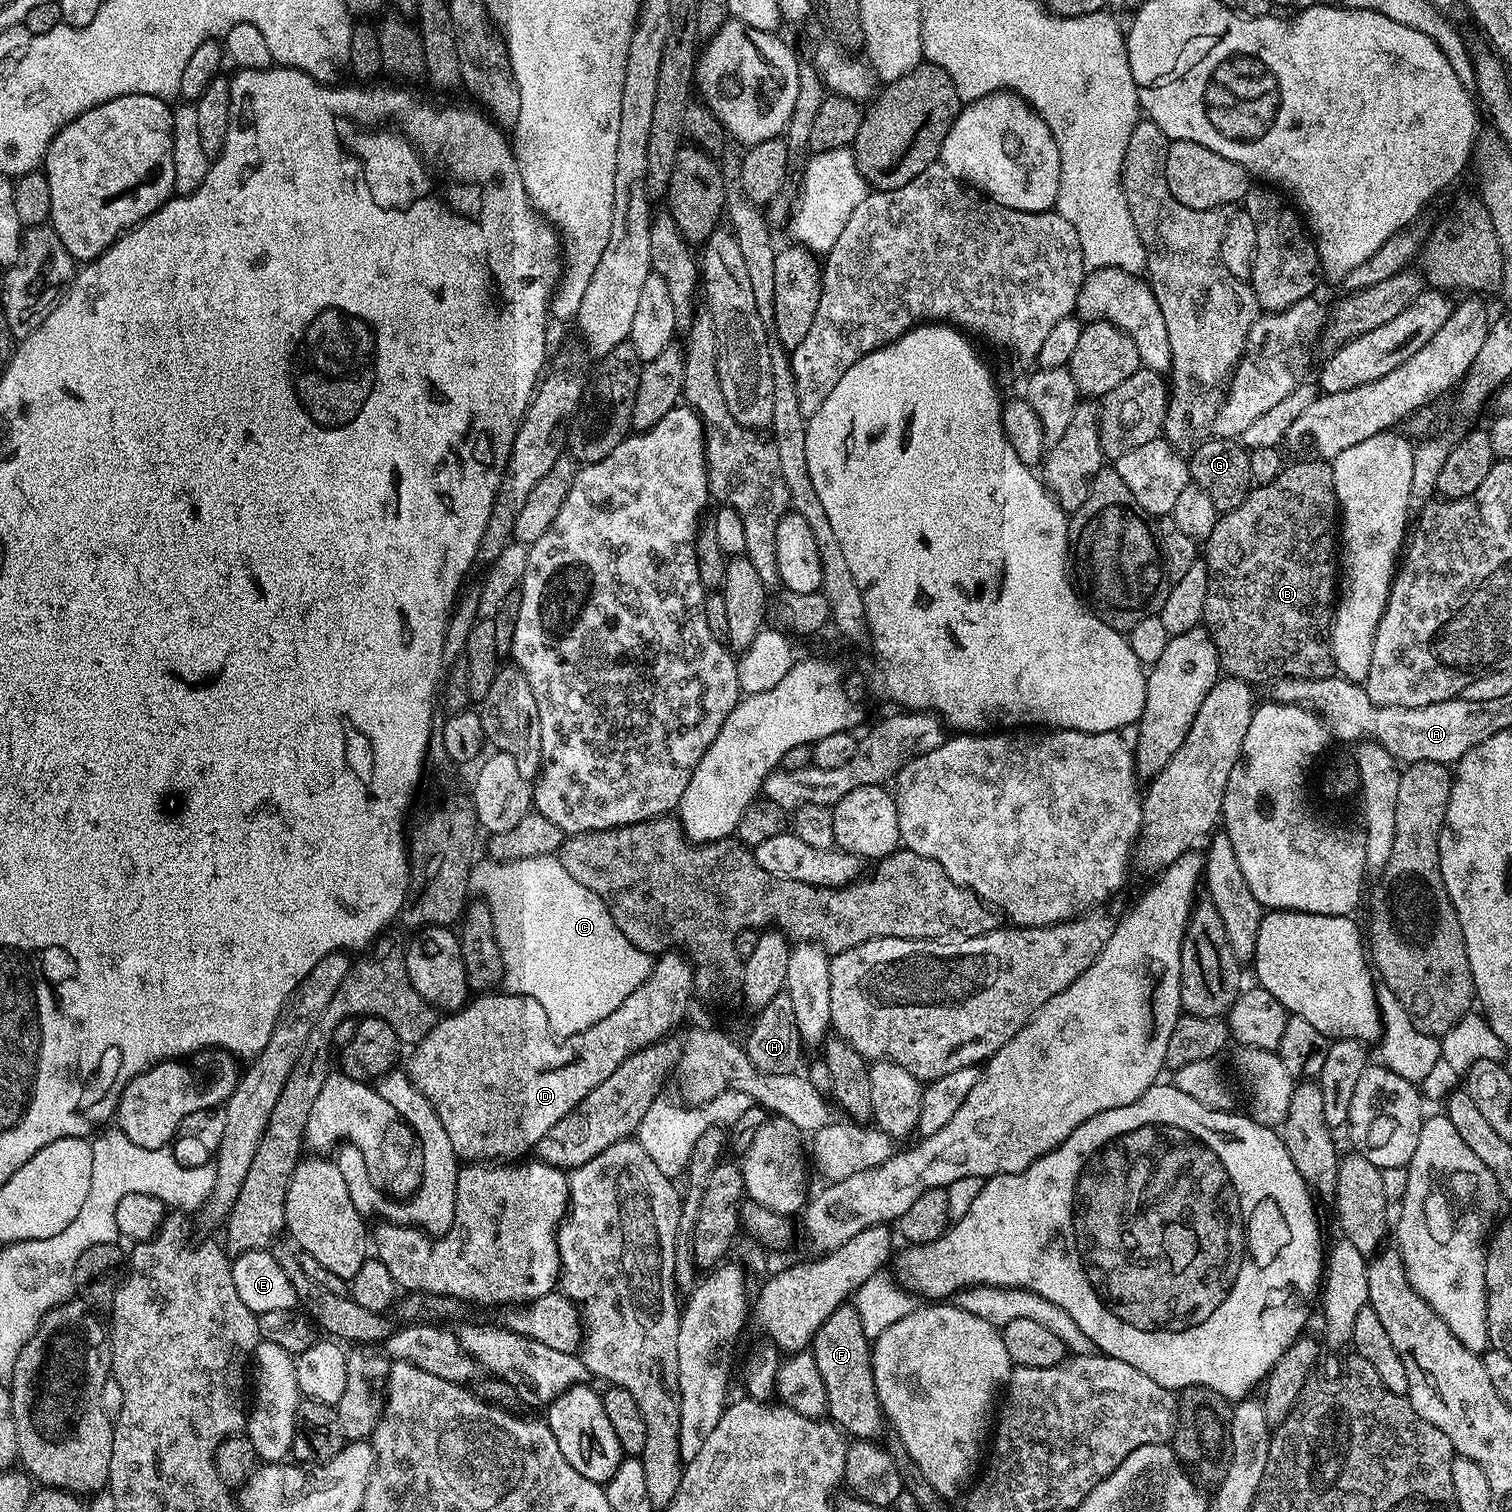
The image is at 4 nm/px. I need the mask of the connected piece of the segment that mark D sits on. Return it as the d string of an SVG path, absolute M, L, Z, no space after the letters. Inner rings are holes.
M673 951L663 953L655 961L652 973L642 982L642 986L638 986L638 990L634 990L634 994L630 994L630 998L626 998L622 1002L622 1006L618 1006L618 1010L614 1010L614 1014L602 1018L602 1022L598 1022L585 1032L576 1032L573 1036L565 1036L563 1039L558 1038L553 1032L550 1022L546 1018L546 1010L542 1010L542 1002L534 1002L534 998L529 996L492 995L496 994L477 995L475 998L469 999L460 1011L437 1019L430 1034L426 1034L426 1038L422 1038L422 1042L411 1049L412 1057L408 1060L408 1068L406 1067L408 1083L415 1086L432 1103L446 1130L446 1135L450 1137L450 1146L454 1146L457 1157L464 1162L516 1162L519 1161L516 1160L519 1156L524 1156L527 1152L531 1153L540 1143L541 1138L558 1122L562 1122L562 1118L566 1118L566 1114L570 1114L579 1106L582 1098L586 1098L586 1094L590 1094L590 1090L594 1090L602 1082L606 1082L606 1078L610 1078L610 1074L614 1074L614 1070L618 1070L618 1066L622 1066L626 1057L633 1056L638 1050L665 1039L671 1033L668 1032L671 1028L676 1028L683 1022L684 1015L688 1012L688 1003L694 1000L694 968L683 955L676 955Z

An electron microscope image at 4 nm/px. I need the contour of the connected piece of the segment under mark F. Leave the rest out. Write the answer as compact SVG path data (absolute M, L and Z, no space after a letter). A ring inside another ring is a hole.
M841 1306L834 1310L834 1314L830 1314L830 1318L826 1318L826 1322L822 1322L816 1331L816 1339L812 1341L810 1351L826 1386L827 1415L849 1437L875 1441L876 1435L886 1428L886 1417L880 1410L874 1386L870 1339L863 1330L858 1310L853 1306Z

